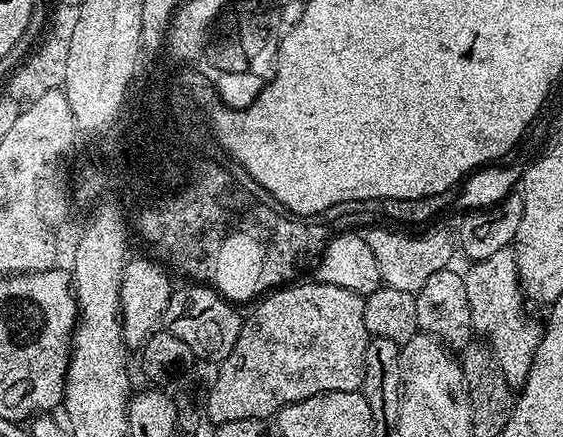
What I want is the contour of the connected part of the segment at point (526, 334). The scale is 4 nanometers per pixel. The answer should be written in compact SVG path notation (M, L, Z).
M512 248L503 251L495 251L488 259L474 261L468 266L469 270L464 270L463 276L467 287L467 303L471 307L471 319L473 320L474 330L483 336L484 344L488 345L493 352L493 358L499 363L499 371L503 371L503 379L514 387L524 385L527 375L531 371L531 363L535 351L541 342L543 332L540 324L536 325L533 321L525 321L525 313L521 308L527 305L526 298L521 292L521 279L517 270L517 257L513 254Z

